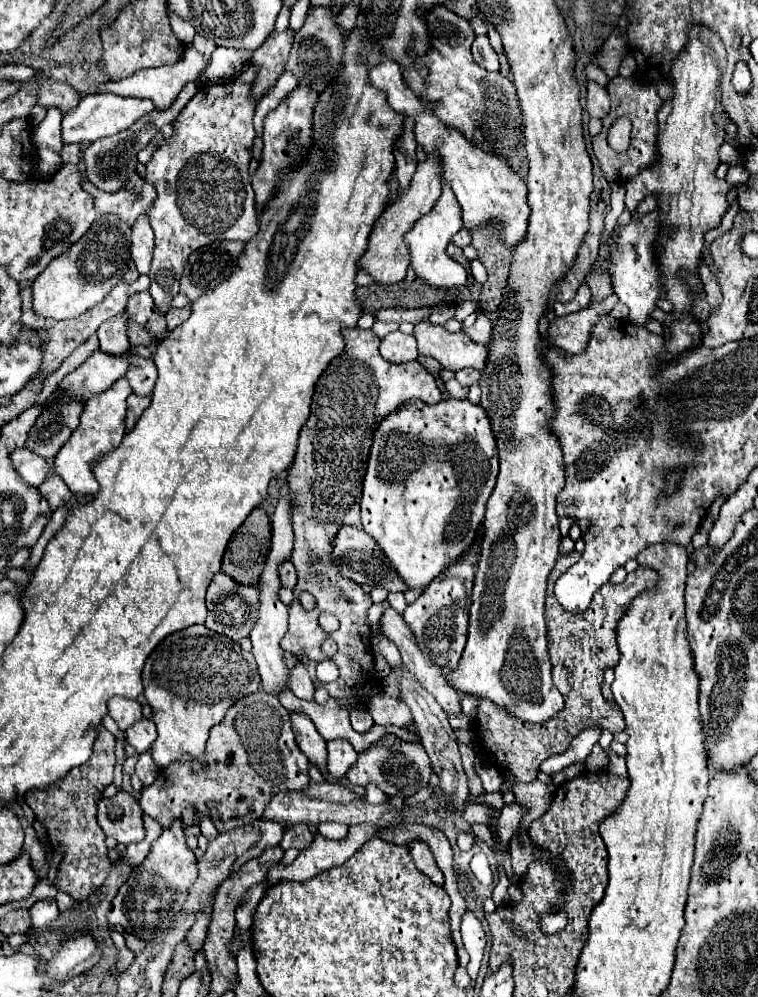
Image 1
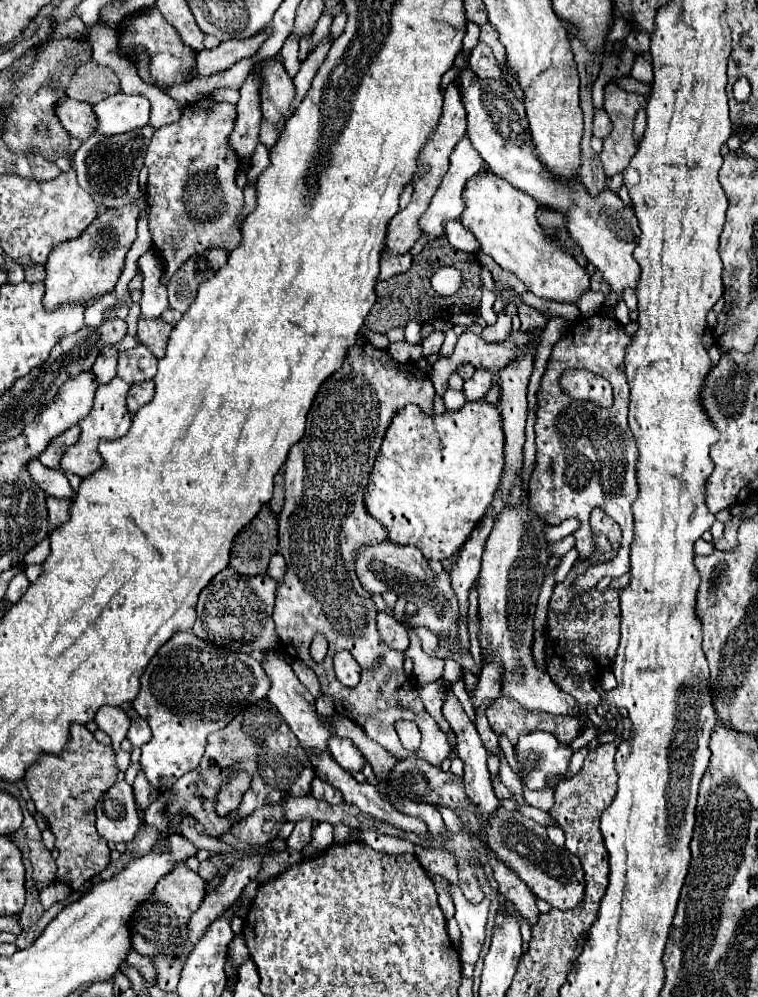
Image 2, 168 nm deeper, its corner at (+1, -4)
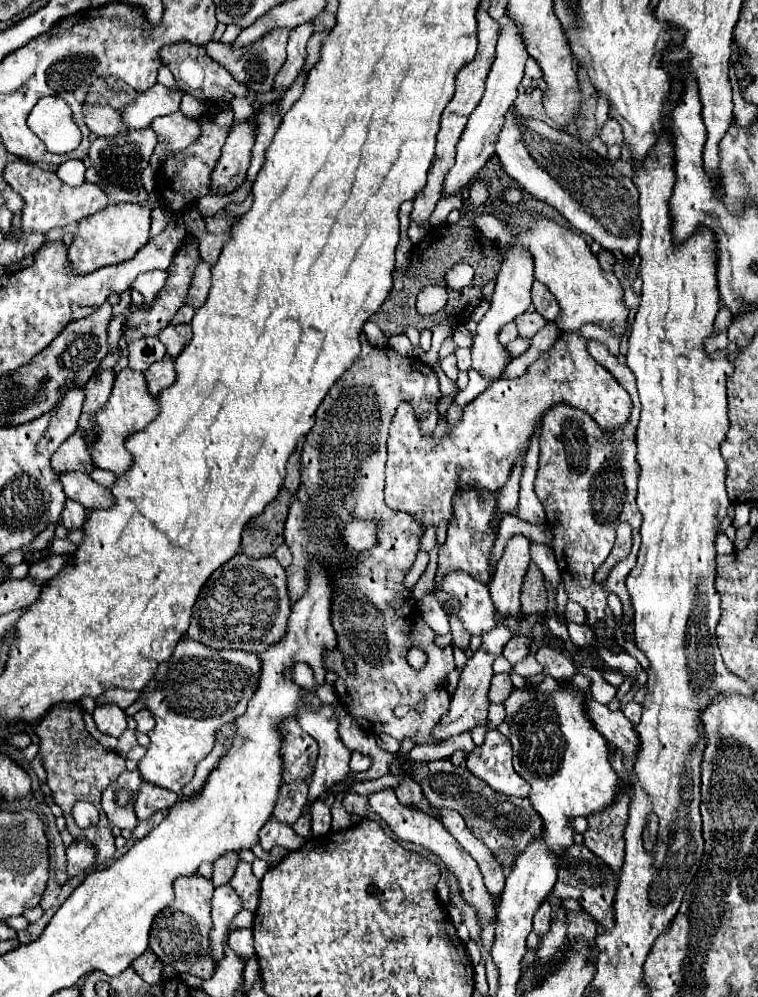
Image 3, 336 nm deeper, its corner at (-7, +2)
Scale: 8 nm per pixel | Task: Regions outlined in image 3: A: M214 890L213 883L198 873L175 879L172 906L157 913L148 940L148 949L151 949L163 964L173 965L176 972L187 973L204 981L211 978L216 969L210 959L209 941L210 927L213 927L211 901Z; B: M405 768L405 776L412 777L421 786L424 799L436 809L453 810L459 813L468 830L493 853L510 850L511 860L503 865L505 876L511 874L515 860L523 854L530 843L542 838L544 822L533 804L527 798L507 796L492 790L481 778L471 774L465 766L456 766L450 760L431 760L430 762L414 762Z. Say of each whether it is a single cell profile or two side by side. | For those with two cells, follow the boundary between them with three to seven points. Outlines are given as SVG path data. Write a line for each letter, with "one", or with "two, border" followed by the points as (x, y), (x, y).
A: one
B: one

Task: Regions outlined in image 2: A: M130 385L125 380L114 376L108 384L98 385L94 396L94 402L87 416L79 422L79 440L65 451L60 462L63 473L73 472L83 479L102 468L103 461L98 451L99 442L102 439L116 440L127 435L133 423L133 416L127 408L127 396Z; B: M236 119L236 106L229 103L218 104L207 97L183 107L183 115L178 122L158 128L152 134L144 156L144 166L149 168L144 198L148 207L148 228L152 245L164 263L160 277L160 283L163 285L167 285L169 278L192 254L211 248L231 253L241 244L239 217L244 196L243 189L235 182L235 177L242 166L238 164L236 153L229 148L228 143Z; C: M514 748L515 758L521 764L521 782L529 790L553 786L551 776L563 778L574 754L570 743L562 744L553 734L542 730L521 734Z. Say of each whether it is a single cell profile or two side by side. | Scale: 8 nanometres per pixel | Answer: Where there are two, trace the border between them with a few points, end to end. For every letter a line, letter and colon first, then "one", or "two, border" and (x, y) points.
A: one
B: one
C: one

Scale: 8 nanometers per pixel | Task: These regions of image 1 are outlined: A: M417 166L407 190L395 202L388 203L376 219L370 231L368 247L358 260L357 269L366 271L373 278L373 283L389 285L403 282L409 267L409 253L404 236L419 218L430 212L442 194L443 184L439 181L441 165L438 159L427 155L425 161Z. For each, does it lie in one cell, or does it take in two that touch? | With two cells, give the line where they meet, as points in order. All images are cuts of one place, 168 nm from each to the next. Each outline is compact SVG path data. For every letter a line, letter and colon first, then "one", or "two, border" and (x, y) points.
A: one

